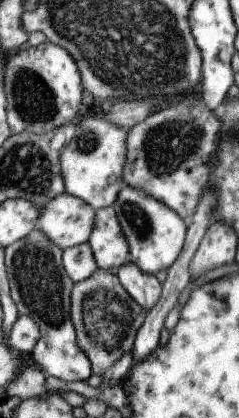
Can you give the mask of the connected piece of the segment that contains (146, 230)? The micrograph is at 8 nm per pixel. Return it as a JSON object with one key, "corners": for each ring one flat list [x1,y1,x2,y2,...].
{"corners":[[126,184,119,191,112,206,116,211,121,231,127,239,127,245,129,245,130,261,133,261,143,273,155,275,171,267,179,257,186,240,187,226,175,211,145,193,147,191,143,191,141,187,131,187]]}

